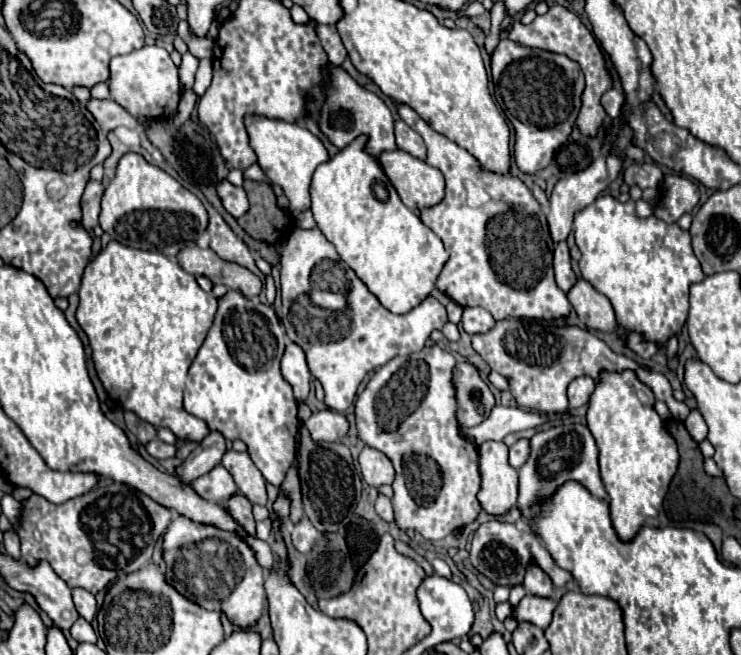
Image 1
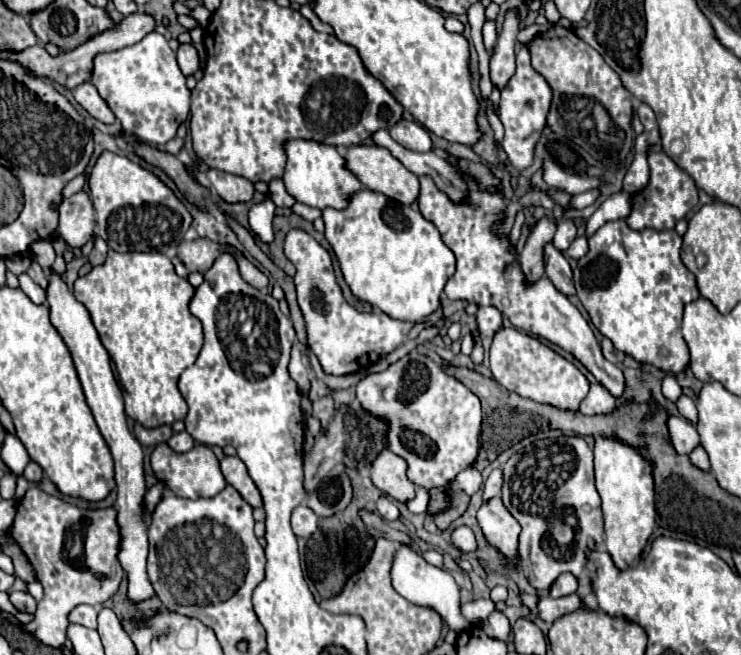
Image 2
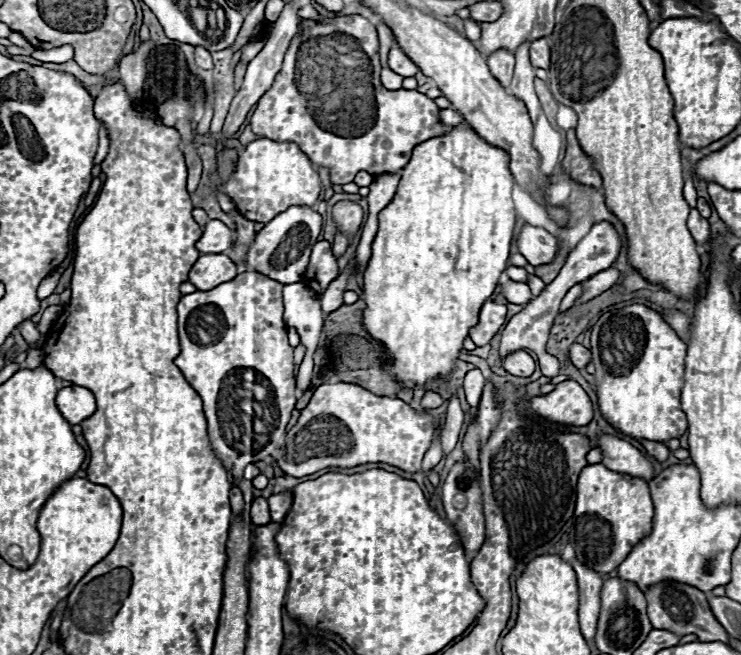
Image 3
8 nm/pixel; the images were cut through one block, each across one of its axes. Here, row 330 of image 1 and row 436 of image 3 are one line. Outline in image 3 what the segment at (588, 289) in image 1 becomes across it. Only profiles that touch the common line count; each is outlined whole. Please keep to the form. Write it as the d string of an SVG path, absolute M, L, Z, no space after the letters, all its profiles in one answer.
M600 436L594 440L594 444L602 448L604 452L602 464L606 464L610 470L620 472L620 474L630 474L646 482L654 478L652 462L630 442L620 440L616 436Z

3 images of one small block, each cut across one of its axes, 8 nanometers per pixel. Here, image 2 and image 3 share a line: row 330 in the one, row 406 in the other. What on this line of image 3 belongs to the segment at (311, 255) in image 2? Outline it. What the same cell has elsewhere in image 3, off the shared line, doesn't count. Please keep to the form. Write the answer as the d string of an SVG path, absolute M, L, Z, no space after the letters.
M348 382L322 384L274 458L288 476L308 476L328 466L352 468L366 462L386 462L406 472L418 472L434 430L434 418L412 410L398 398L376 396Z

